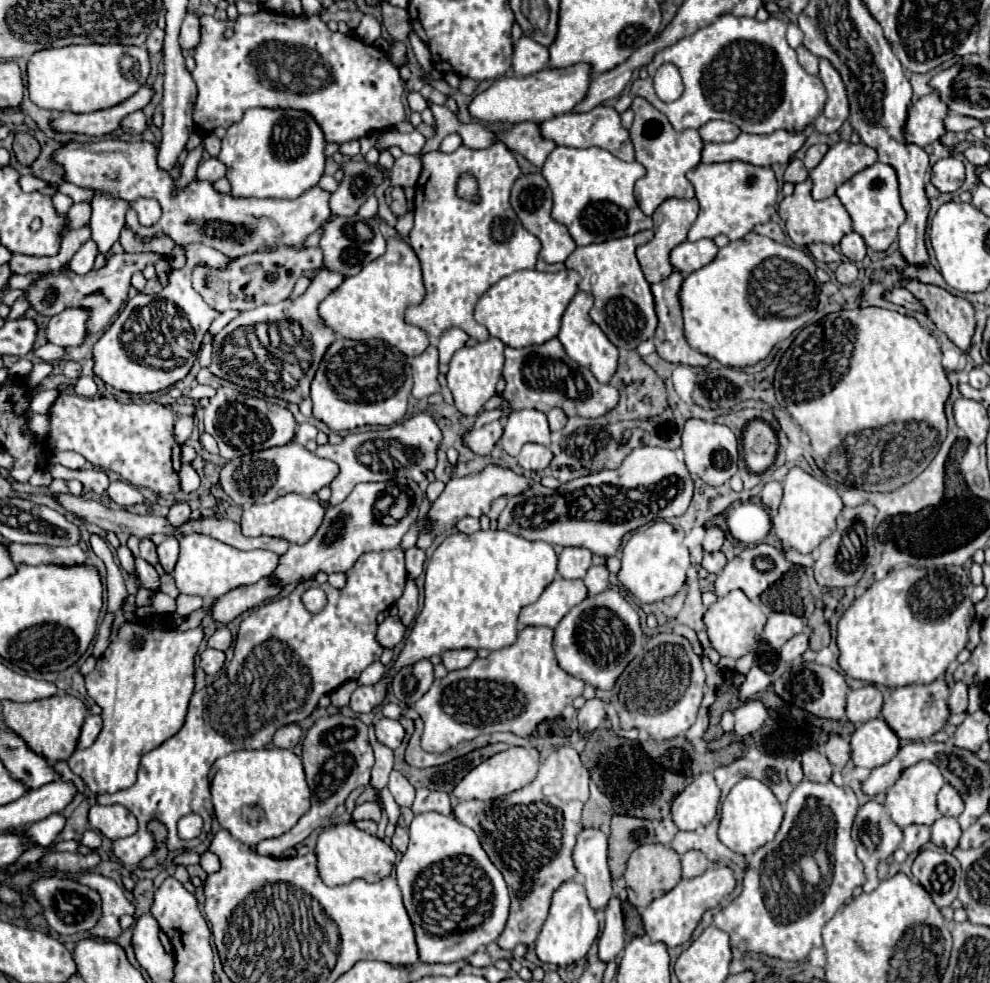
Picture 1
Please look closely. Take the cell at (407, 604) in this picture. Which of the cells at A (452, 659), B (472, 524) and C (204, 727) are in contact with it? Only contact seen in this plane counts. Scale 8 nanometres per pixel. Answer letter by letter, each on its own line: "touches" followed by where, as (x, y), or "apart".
A: apart
B: apart
C: touches (403, 591)

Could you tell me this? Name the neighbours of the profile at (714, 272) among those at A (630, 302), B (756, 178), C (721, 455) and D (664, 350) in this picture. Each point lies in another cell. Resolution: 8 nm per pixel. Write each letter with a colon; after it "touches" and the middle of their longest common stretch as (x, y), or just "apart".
A: apart
B: touches (741, 236)
C: apart
D: touches (683, 326)

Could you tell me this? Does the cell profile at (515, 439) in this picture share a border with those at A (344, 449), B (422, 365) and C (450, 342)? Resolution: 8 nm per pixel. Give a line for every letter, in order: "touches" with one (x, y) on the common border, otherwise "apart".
A: apart
B: apart
C: apart

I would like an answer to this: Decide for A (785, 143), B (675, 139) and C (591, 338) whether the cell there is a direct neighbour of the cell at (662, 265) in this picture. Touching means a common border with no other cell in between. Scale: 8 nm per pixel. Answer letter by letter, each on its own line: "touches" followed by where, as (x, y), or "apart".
A: apart
B: touches (671, 197)
C: apart

